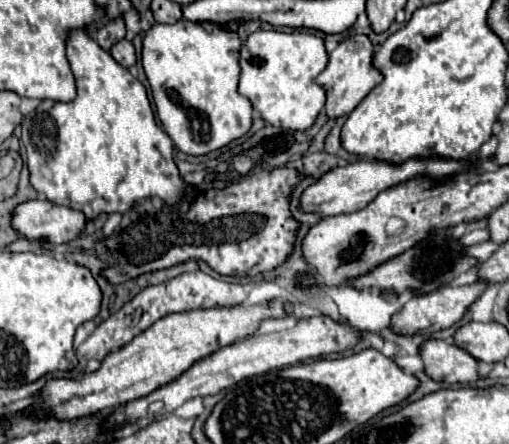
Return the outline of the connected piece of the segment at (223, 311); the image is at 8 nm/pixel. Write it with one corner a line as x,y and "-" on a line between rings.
271,299
267,303
251,307
213,307
165,315
163,319
153,323
145,333
137,335
131,343
109,353
103,359
99,371
85,373
81,381
51,379
41,393
43,401
35,403
29,411
41,413
43,409
47,409
59,419
77,419
93,413
111,411
115,405
125,405
157,391
163,385
169,385
193,363
209,357
217,349
233,345
235,341
257,333
263,321
287,317
295,317
293,303
279,299

